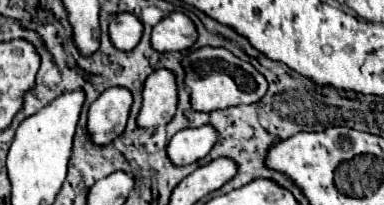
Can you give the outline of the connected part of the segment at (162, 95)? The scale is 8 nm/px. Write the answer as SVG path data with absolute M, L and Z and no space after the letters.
M155 70L143 86L143 106L137 116L139 128L165 126L175 116L177 108L177 84L169 70Z

